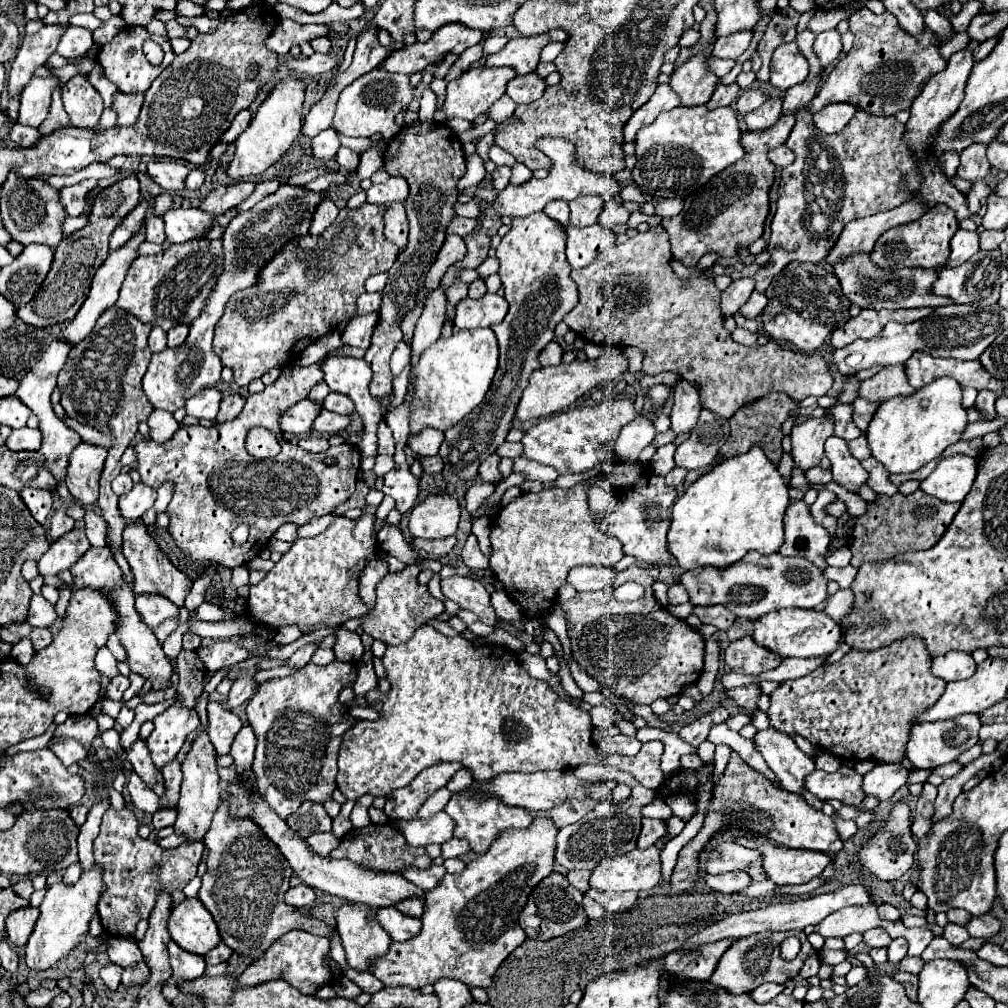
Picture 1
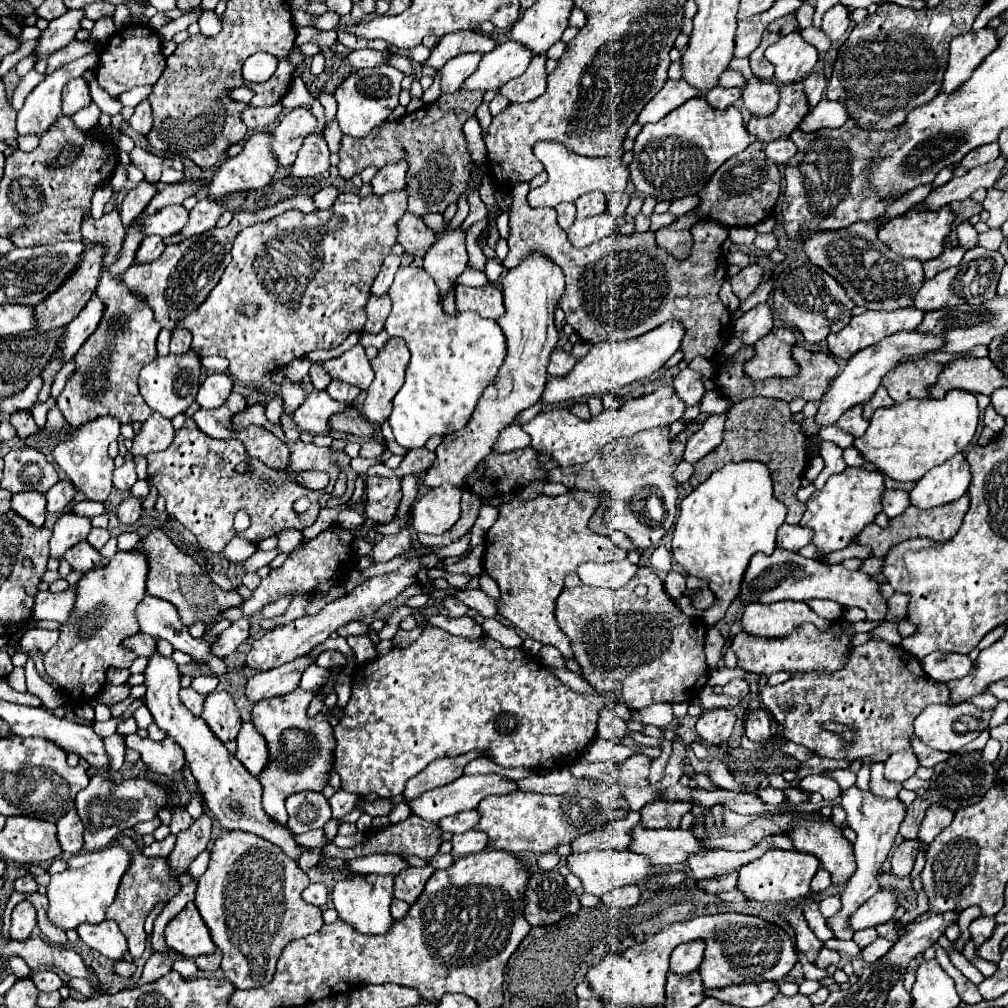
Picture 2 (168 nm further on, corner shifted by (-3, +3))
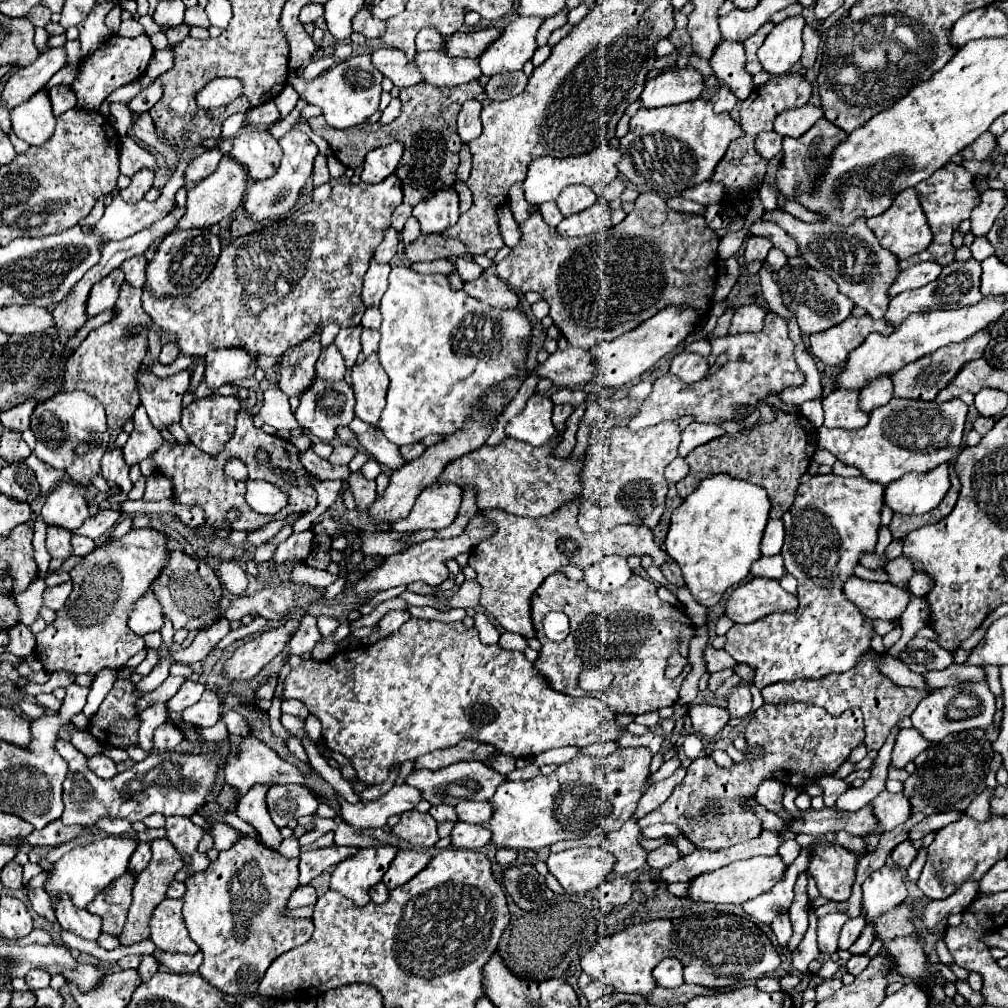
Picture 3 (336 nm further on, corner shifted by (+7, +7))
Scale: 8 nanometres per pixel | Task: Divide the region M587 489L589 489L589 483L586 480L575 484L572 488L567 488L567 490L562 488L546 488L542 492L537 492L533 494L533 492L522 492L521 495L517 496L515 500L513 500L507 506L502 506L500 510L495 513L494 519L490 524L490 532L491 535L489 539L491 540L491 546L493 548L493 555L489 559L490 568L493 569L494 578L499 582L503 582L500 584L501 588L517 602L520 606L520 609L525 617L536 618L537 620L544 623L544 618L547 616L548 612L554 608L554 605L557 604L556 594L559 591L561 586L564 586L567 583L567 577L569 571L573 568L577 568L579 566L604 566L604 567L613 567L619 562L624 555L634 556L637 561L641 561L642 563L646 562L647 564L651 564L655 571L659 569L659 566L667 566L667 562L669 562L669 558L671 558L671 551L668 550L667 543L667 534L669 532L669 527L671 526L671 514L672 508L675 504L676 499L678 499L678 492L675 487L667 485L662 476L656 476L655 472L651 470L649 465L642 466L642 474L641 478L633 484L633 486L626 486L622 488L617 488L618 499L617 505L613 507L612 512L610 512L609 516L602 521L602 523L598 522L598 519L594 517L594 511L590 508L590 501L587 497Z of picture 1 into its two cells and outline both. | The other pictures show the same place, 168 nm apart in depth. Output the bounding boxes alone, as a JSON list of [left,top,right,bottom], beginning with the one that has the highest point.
[[600,465,678,571],[489,480,623,623]]

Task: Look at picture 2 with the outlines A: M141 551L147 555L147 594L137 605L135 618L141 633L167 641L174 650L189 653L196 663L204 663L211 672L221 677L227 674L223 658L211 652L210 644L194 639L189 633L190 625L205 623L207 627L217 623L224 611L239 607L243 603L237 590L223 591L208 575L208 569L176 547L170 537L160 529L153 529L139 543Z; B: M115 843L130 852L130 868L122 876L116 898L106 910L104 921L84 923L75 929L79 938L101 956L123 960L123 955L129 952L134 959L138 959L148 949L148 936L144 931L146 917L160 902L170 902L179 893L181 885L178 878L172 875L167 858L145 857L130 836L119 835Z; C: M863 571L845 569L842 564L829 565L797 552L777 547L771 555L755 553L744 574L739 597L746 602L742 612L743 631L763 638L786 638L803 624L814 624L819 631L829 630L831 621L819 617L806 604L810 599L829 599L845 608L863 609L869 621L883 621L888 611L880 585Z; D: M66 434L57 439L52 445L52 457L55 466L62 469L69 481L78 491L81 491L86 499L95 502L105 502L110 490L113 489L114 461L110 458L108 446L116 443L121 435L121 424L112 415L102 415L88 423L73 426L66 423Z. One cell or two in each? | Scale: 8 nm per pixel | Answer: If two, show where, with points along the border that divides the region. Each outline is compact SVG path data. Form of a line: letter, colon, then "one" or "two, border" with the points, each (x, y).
A: two, border (147, 594), (152, 594), (168, 601), (177, 610), (179, 618), (188, 627)
B: two, border (105, 919), (112, 919), (118, 925), (129, 951)
C: two, border (746, 602), (775, 602), (784, 599), (805, 602)
D: one

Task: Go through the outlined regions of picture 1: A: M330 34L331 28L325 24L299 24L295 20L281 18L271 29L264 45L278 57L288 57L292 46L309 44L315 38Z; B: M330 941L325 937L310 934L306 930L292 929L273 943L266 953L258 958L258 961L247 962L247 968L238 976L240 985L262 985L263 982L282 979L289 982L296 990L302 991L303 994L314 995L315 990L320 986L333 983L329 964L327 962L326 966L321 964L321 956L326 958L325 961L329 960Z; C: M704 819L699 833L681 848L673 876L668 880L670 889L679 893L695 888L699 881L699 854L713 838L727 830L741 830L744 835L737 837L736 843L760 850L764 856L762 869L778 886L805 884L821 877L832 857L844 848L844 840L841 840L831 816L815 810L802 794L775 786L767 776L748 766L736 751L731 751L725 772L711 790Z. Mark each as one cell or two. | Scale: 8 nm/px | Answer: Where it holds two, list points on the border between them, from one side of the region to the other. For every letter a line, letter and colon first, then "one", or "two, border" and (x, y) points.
A: one
B: one
C: two, border (744, 835), (769, 840), (779, 846), (817, 849), (832, 856)

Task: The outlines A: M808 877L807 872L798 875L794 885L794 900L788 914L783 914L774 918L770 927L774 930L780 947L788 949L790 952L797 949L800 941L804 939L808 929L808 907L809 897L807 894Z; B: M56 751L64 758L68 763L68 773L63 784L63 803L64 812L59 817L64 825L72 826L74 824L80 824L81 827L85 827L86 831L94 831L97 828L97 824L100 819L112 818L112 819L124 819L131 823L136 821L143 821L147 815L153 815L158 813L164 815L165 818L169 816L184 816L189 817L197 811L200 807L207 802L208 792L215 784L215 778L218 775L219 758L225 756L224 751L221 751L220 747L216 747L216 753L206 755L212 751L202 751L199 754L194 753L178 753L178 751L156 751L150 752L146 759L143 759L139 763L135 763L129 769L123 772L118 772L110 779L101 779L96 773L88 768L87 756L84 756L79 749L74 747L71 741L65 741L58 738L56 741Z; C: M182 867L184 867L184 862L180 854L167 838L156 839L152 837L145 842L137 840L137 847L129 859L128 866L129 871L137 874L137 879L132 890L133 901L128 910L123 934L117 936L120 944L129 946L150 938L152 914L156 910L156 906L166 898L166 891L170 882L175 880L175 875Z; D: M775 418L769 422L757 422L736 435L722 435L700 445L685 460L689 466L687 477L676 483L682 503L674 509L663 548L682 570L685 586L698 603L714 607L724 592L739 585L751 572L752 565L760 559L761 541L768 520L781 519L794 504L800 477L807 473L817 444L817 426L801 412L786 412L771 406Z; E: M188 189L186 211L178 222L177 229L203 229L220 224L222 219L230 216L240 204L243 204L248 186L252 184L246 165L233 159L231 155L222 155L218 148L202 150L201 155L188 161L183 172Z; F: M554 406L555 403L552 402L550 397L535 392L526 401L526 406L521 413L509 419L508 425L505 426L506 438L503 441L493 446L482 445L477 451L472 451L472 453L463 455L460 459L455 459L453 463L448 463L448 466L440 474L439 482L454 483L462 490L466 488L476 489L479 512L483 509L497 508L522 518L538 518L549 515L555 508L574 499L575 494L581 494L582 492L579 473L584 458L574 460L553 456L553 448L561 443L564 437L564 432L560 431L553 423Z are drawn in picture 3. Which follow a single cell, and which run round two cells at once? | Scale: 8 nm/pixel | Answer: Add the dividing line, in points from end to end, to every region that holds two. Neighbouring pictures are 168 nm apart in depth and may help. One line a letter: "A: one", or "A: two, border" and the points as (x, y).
A: two, border (788, 914), (789, 921), (792, 924), (792, 934), (787, 947)
B: one
C: two, border (151, 839), (151, 857), (146, 866), (137, 874)
D: two, border (683, 500), (702, 478), (727, 472), (760, 486), (766, 492), (770, 517)
E: two, border (223, 155), (210, 174), (192, 185)
F: two, border (506, 436), (529, 442), (534, 446), (549, 444), (554, 446)

